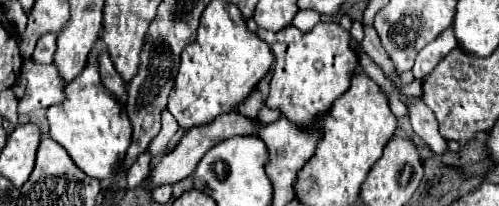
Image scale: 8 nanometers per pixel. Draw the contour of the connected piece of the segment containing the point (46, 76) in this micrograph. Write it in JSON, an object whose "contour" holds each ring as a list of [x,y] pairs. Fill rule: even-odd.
{"contour":[[[31,59],[23,63],[23,75],[27,79],[25,97],[19,101],[19,113],[31,113],[37,109],[47,109],[63,99],[63,81],[57,67],[37,65]]]}

